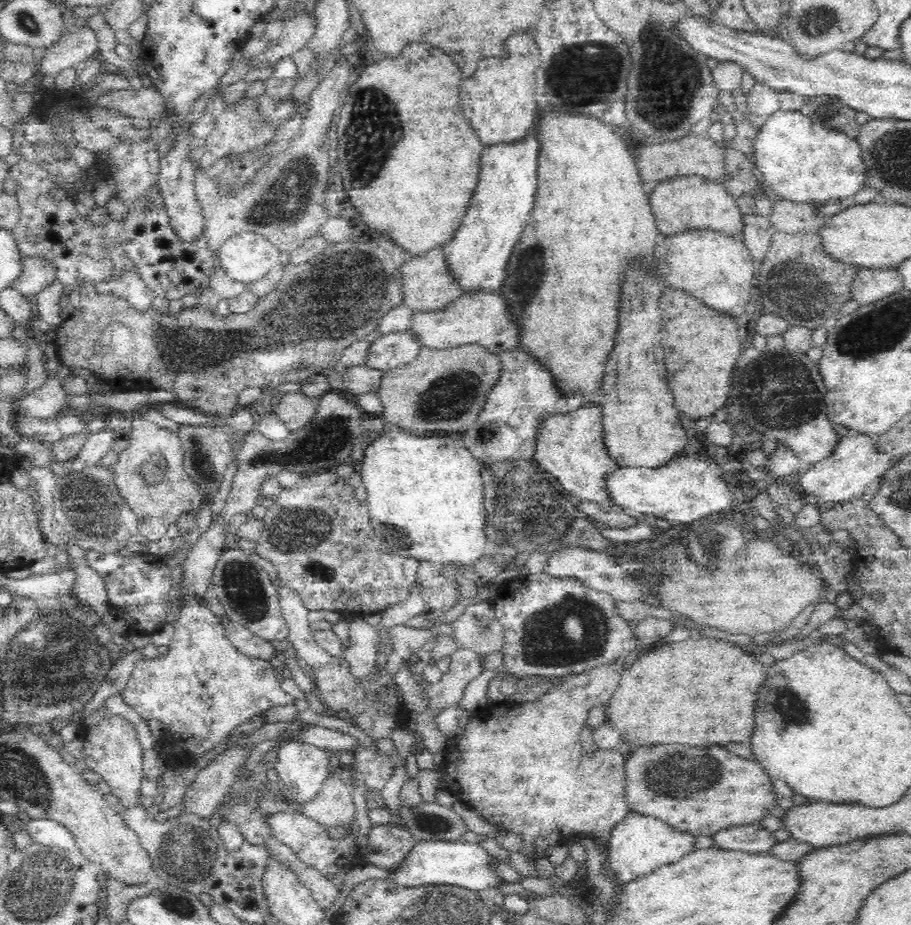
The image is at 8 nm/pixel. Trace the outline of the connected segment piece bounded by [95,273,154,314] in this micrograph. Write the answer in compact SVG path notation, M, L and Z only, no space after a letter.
M131 273L127 277L120 278L120 281L100 282L95 285L96 292L100 295L114 295L132 304L138 312L146 314L153 308L154 296L146 285L143 285Z

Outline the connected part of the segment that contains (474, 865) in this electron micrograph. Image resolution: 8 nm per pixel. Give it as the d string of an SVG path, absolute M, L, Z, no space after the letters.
M418 840L415 852L394 872L398 883L410 886L452 885L468 890L502 890L506 878L498 872L496 858L480 844L470 842L425 842Z

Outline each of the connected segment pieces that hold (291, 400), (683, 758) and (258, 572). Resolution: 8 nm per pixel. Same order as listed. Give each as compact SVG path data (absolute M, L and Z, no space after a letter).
M288 392L278 404L274 405L274 413L285 423L291 434L310 426L316 416L316 401L310 400L304 393Z
M674 744L674 746L658 745L656 748L642 746L634 749L630 758L626 760L626 767L628 767L629 802L634 806L635 812L656 816L660 818L660 820L675 826L677 829L690 831L690 833L696 836L714 837L720 830L728 830L734 828L734 826L760 825L760 822L770 815L770 810L777 808L778 804L780 804L780 800L782 800L782 794L776 790L776 784L774 784L773 778L767 774L762 763L758 762L753 756L746 758L740 756L740 754L734 754L734 752L730 752L728 748L718 746L718 744L708 746L708 748L696 748L696 746L688 746L688 744Z
M234 550L234 562L216 566L213 594L222 602L222 606L233 622L251 630L256 636L270 642L286 640L289 636L288 621L283 617L281 599L278 590L274 589L273 582L264 568L258 564L256 558L250 557L250 564L240 562L246 556L240 550Z

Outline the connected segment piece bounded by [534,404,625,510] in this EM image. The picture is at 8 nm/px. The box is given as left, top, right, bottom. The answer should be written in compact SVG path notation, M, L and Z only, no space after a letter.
M586 405L575 413L561 414L551 418L542 430L536 444L534 460L544 470L550 471L564 486L575 501L584 500L598 504L602 510L614 504L614 495L608 485L611 474L622 470L625 466L608 451L604 429L604 413L602 405Z

